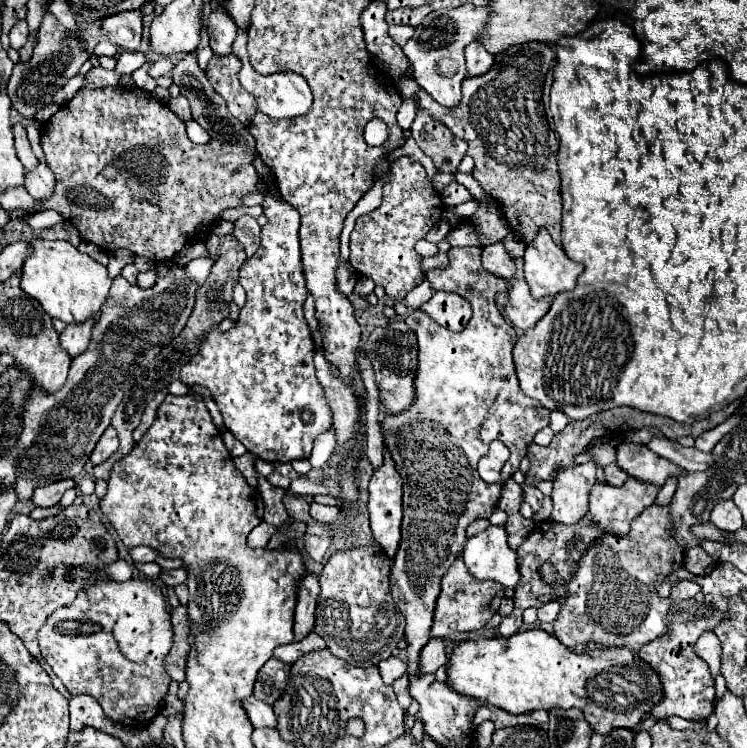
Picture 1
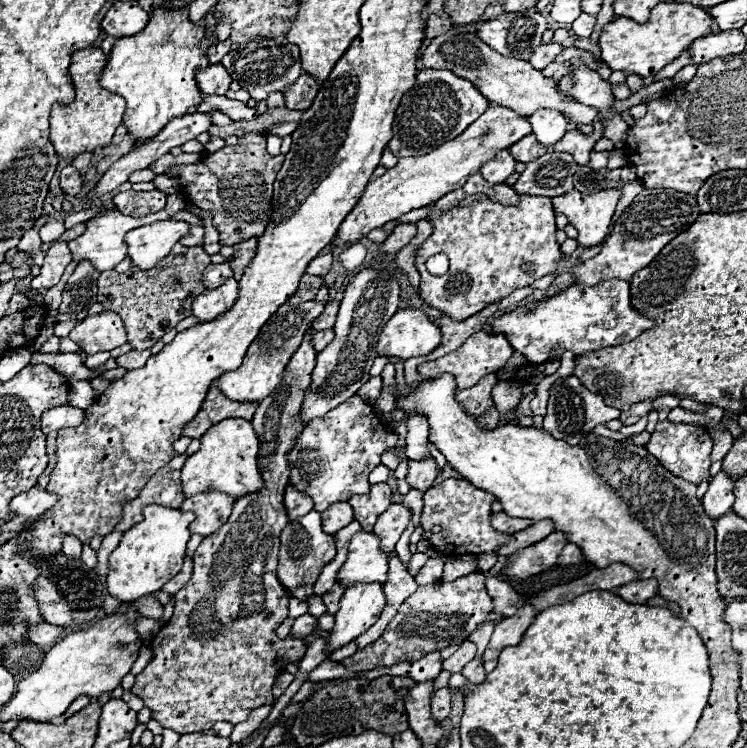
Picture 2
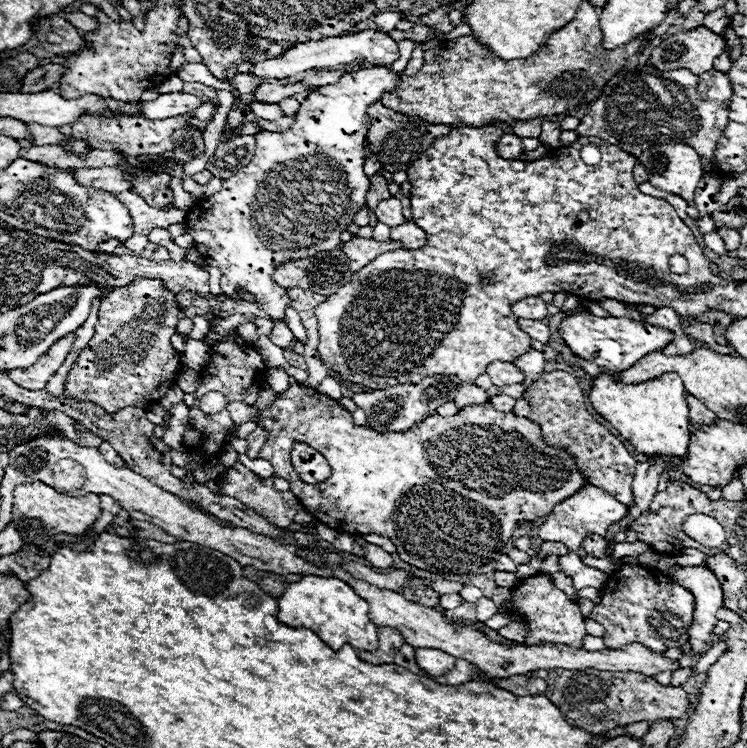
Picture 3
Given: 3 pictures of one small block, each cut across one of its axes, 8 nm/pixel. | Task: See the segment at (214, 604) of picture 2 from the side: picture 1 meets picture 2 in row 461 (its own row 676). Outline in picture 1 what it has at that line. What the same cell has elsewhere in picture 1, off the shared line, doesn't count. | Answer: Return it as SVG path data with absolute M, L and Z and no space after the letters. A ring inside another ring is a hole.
M270 658L258 672L254 684L254 696L266 704L274 704L284 694L284 688L288 684L288 672L290 664Z

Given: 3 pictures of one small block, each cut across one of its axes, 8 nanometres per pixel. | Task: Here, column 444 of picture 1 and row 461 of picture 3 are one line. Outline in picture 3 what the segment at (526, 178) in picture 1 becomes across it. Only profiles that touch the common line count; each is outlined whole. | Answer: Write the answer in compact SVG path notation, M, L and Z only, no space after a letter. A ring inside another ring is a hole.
M104 442L104 444L100 444L98 446L98 450L104 454L104 458L106 458L106 462L112 462L114 466L126 466L126 462L120 458L120 454L108 444L108 442Z

